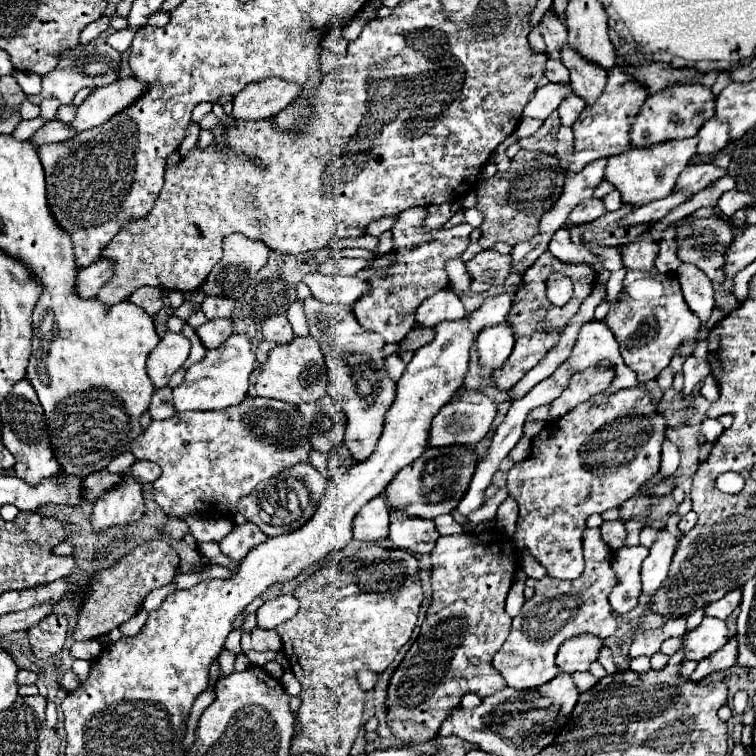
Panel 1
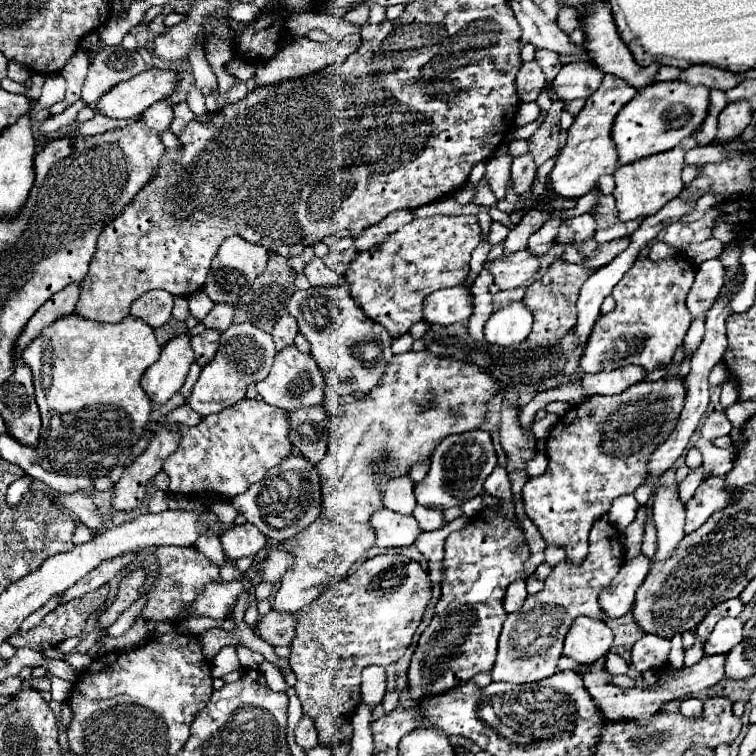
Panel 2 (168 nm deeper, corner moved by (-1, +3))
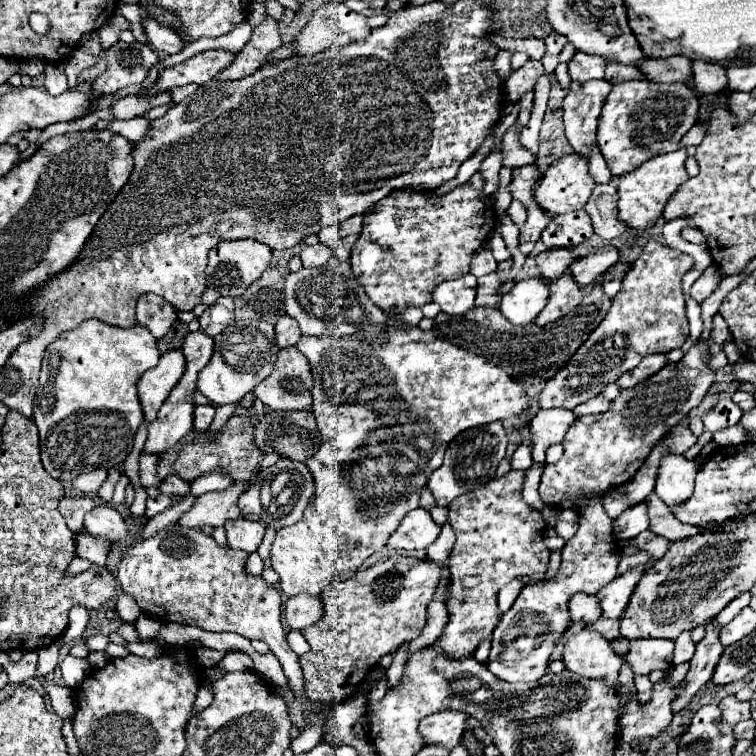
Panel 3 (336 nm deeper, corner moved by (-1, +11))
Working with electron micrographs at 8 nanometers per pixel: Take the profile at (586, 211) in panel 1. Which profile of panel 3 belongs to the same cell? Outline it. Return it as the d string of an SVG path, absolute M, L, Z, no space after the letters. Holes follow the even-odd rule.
M570 211L564 213L562 217L554 217L544 233L542 241L548 249L558 249L558 247L576 247L584 241L588 241L594 235L592 225L588 221L586 211Z

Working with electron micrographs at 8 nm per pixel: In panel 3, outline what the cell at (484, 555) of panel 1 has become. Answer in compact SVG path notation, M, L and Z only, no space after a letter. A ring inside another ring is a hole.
M512 469L500 479L488 481L488 485L464 493L448 507L448 523L456 533L456 545L450 555L452 587L446 603L450 611L450 623L434 643L450 657L470 657L478 643L492 635L500 621L500 609L496 603L498 591L516 577L530 577L536 581L546 579L550 549L544 545L544 519L542 513L530 507L522 497L526 471Z

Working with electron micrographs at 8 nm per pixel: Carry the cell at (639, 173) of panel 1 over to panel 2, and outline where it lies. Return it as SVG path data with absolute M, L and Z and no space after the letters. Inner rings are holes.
M686 137L680 145L676 145L676 149L634 161L632 165L618 165L616 173L614 173L614 181L616 181L616 189L614 189L614 199L616 199L616 207L620 211L620 219L622 221L630 221L630 219L638 219L638 217L648 217L652 213L656 213L660 207L664 207L672 197L676 197L684 183L680 179L682 167L684 167L684 155L686 151L694 149L698 145L696 137Z

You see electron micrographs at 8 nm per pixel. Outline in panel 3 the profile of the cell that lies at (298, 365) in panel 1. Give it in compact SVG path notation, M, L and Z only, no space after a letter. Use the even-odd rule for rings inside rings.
M296 347L278 351L274 371L252 393L274 411L300 411L312 405L312 375L306 357Z

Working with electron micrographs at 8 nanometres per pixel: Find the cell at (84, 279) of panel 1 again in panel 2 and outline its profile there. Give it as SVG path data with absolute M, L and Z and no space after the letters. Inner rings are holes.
M82 281L64 287L60 293L52 295L52 297L34 313L34 317L28 321L26 329L22 331L22 335L20 335L20 339L18 339L18 343L16 343L16 357L20 357L22 349L24 349L32 339L36 339L38 333L40 333L46 325L50 325L54 319L58 319L58 317L62 317L62 315L74 313L76 301L80 299L80 285L82 285Z

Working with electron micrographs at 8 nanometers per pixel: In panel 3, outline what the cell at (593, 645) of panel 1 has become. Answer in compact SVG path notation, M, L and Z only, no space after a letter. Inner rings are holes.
M574 593L570 601L570 617L572 621L584 621L588 627L592 627L602 617L602 609L596 595Z

